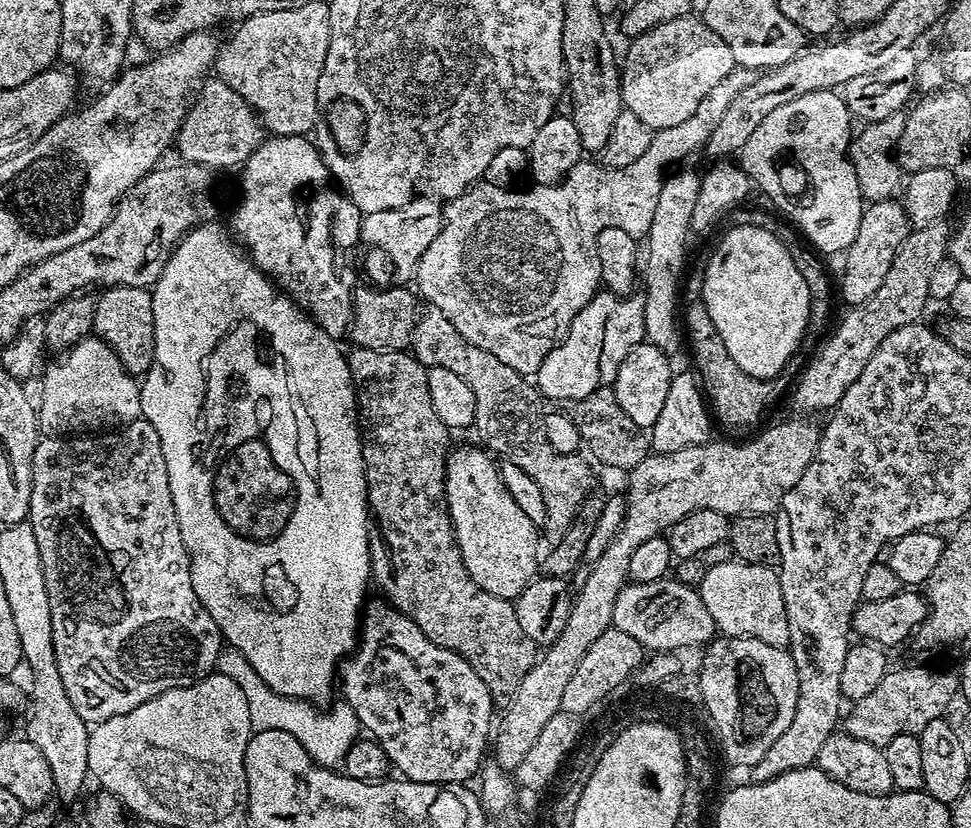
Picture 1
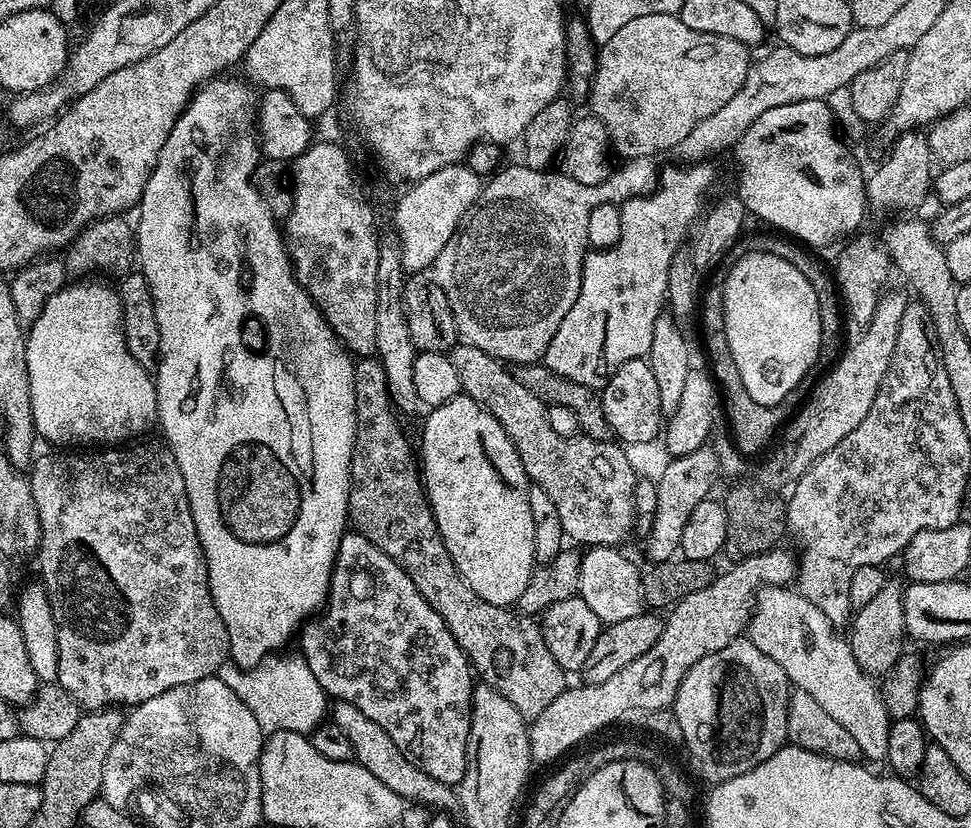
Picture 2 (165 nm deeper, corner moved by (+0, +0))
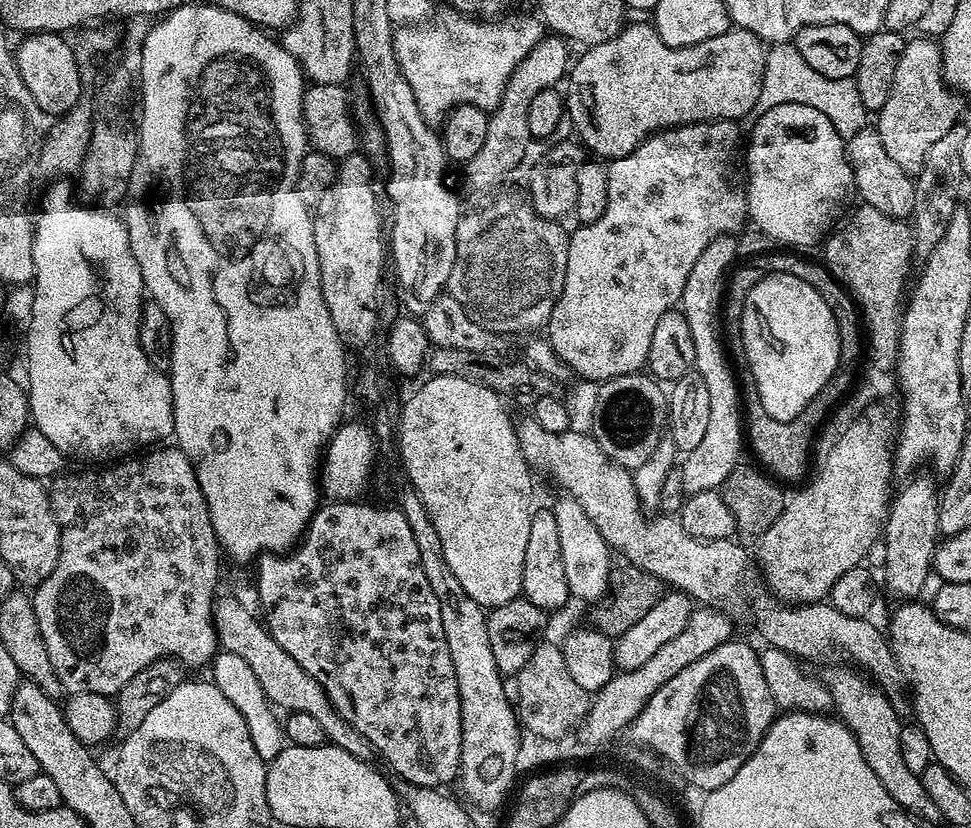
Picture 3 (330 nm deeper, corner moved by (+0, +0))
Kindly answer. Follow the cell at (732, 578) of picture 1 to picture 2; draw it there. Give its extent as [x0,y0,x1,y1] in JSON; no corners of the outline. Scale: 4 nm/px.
[746,586,893,761]

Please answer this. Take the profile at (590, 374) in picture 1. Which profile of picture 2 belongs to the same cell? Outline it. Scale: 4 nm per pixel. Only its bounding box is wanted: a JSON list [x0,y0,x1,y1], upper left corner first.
[543,163,716,390]

